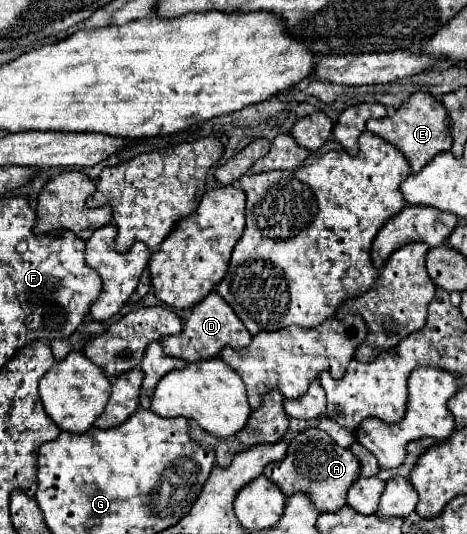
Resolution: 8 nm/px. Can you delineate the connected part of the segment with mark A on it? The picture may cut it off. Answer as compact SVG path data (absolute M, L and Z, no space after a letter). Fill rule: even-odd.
M307 427L301 433L289 435L285 459L269 463L263 475L273 481L285 497L305 493L319 513L335 513L347 503L347 491L359 479L359 461L349 449L339 447L325 431Z

